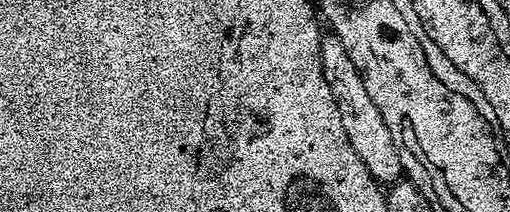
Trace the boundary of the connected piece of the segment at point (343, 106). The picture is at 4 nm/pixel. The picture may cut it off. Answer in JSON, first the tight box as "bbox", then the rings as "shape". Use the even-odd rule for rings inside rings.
{"bbox":[321,34,402,186],"shape":[[[332,34],[322,35],[321,61],[323,62],[323,78],[327,78],[327,86],[331,86],[331,94],[335,94],[335,106],[339,106],[339,118],[343,122],[343,130],[355,146],[355,154],[359,154],[363,166],[376,178],[382,186],[392,185],[402,179],[401,156],[398,137],[383,122],[383,114],[379,114],[379,106],[367,94],[367,86],[363,86],[363,78],[359,70],[355,70],[355,62],[351,62],[351,54],[347,54],[347,46]]]}

